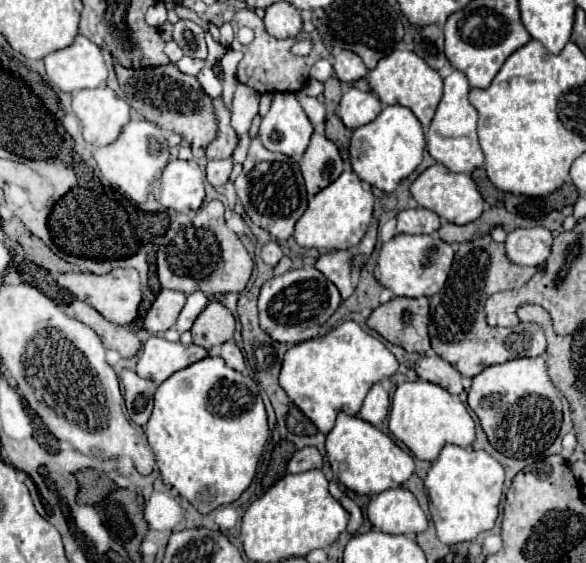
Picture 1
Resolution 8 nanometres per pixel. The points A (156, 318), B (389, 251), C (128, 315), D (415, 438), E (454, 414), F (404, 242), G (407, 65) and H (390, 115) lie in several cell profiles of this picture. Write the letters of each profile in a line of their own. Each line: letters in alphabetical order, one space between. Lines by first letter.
A
B F
C
D E
G
H

